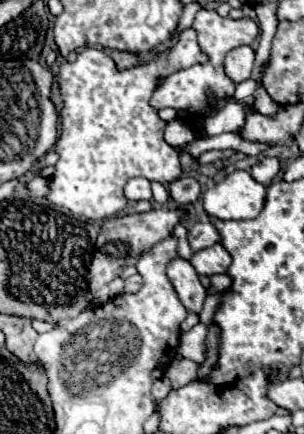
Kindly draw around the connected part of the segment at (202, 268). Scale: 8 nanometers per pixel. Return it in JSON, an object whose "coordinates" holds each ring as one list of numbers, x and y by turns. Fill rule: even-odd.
{"coordinates":[[212,245,206,249,200,249,192,255,190,263,194,265,194,269,198,271,198,275,216,275,216,273,226,273,226,269,232,263,230,253,220,245]]}

